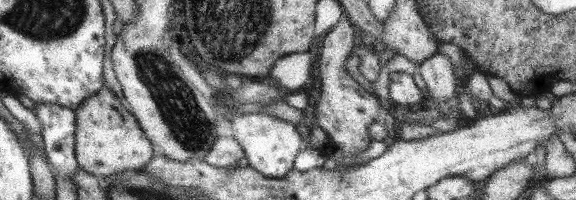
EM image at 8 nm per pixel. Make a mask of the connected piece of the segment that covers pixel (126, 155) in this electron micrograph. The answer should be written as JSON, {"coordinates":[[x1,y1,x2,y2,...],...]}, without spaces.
{"coordinates":[[102,87,96,95,84,99,76,108,77,128,74,134,74,148,77,166,93,177,112,177,126,171,135,171,152,159,152,145,144,136,136,117,128,114,120,100,111,90]]}

